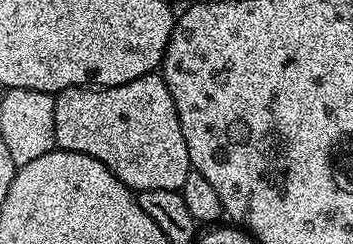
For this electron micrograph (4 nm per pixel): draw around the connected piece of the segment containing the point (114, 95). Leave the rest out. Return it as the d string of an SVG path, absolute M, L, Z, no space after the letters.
M157 72L110 88L86 86L56 93L55 138L60 151L87 154L103 162L134 193L179 190L191 171L171 90Z

